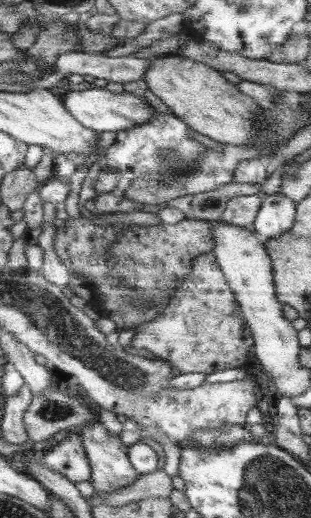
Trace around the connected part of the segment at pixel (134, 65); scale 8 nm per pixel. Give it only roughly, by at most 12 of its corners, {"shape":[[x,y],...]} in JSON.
{"shape":[[70,51],[31,88],[53,89],[72,73],[118,83],[145,79],[152,59]]}

